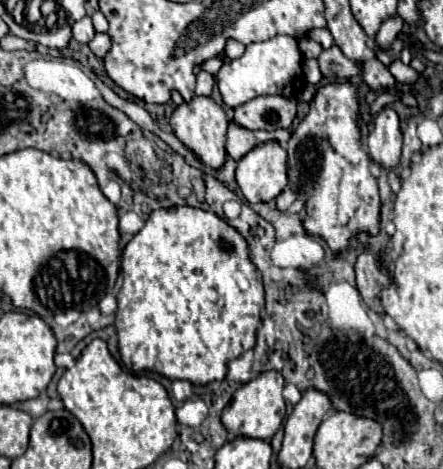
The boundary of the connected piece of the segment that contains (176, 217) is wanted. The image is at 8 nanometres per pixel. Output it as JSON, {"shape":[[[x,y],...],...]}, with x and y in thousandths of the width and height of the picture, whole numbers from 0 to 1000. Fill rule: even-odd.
{"shape":[[[379,441],[339,454],[330,480],[275,539],[275,612],[262,629],[262,701],[275,770],[289,787],[352,791],[379,808],[420,808],[438,821],[506,812],[515,770],[578,731],[587,663],[596,655],[591,582],[564,552],[560,514],[501,463],[447,441]]]}

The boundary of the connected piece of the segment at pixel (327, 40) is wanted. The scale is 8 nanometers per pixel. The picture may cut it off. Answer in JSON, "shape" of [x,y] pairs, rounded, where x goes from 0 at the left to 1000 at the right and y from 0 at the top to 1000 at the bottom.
{"shape":[[[704,62],[704,66],[700,66],[700,83],[718,87],[718,92],[722,92],[731,104],[745,104],[745,100],[754,96],[749,75],[740,70],[740,62]]]}

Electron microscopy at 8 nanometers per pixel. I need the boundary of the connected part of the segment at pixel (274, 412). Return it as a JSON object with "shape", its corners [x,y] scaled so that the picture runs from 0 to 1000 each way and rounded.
{"shape":[[[596,791],[578,808],[542,821],[519,855],[519,864],[501,881],[501,902],[515,919],[551,932],[609,936],[646,889],[646,855],[637,846],[641,804],[628,791]]]}

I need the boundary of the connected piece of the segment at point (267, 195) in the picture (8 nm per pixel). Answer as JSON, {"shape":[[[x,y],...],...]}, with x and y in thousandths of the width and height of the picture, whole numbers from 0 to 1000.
{"shape":[[[628,301],[578,309],[533,356],[533,386],[560,433],[614,429],[650,394],[650,326]]]}

